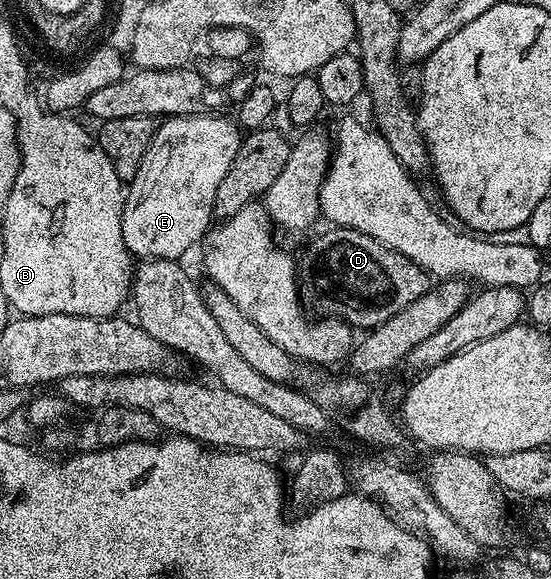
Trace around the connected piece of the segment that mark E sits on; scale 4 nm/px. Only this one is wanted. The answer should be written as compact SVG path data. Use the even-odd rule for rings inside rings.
M225 113L207 115L175 115L166 118L158 126L153 135L151 145L147 145L147 153L143 153L143 161L133 179L128 180L125 191L125 208L123 209L123 241L127 245L130 256L138 260L172 259L180 260L184 251L204 240L213 218L213 202L215 192L223 177L227 177L227 169L231 169L231 161L235 161L235 153L239 153L243 131L234 120L229 120Z

